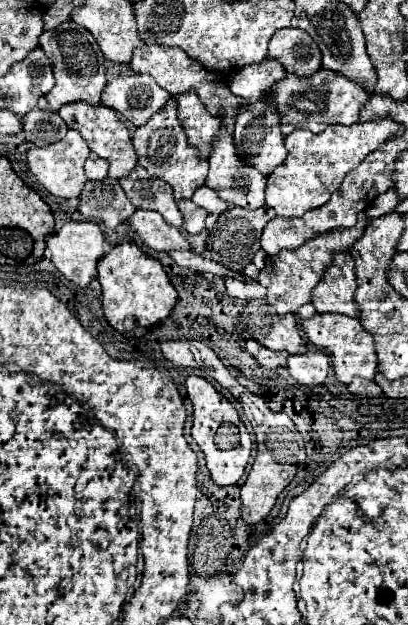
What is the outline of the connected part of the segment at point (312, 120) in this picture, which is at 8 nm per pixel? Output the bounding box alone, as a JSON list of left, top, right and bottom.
[271,71,369,137]

